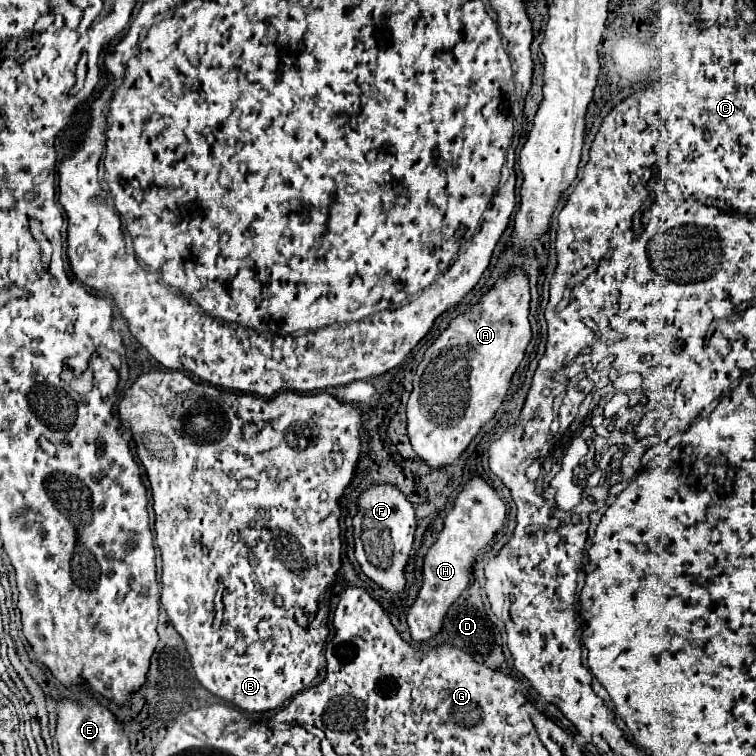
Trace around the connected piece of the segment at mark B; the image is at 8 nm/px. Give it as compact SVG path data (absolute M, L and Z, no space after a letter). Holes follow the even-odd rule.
M152 371L140 375L134 385L126 391L124 399L118 405L120 419L124 427L134 433L138 457L146 469L148 481L152 485L152 499L154 499L154 513L156 513L156 545L162 553L162 607L168 613L168 619L176 627L176 631L184 637L186 649L192 659L192 667L196 679L214 695L238 705L246 711L270 711L284 705L292 695L310 687L316 679L320 669L320 657L324 651L324 641L328 637L328 627L322 623L320 629L300 627L294 617L294 605L302 605L306 613L312 617L318 611L318 595L326 591L334 583L334 575L340 569L340 507L338 499L344 495L344 489L352 481L354 467L360 455L360 411L358 405L344 405L336 401L328 393L314 393L314 395L300 395L292 391L278 393L272 399L260 399L252 394L234 393L234 391L220 391L206 383L196 383L188 375L180 371ZM246 425L256 425L256 433L252 437L244 435ZM288 431L294 431L294 437L300 445L292 445L288 441ZM216 581L224 583L224 619L220 631L212 631L214 619L214 595L216 595Z

